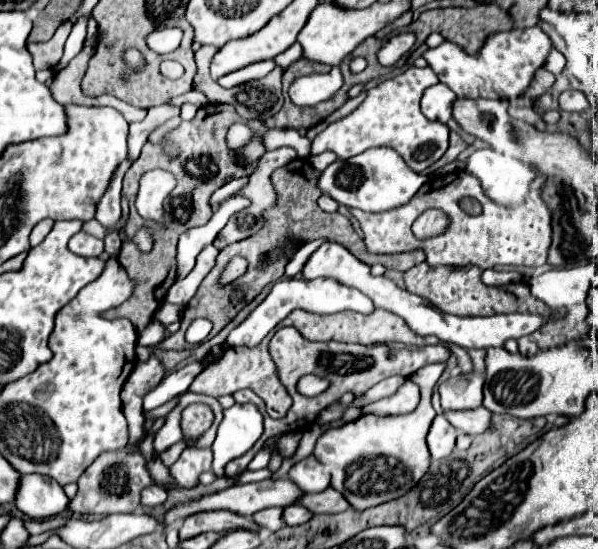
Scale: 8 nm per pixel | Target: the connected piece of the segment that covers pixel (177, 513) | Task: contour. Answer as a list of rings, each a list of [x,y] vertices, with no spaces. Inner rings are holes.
[[[279,478],[279,480],[261,480],[261,482],[253,482],[253,484],[235,484],[235,486],[229,486],[217,494],[211,494],[211,496],[203,496],[199,500],[189,500],[185,504],[179,504],[175,506],[173,510],[167,512],[165,516],[165,526],[171,526],[175,520],[179,518],[185,518],[185,516],[191,516],[191,514],[197,514],[197,512],[207,512],[207,510],[229,510],[229,512],[235,512],[235,514],[243,514],[243,516],[251,516],[263,508],[271,508],[271,506],[291,506],[297,502],[297,498],[303,498],[305,492],[297,490],[297,486],[293,486],[293,482],[289,482],[287,478]]]

